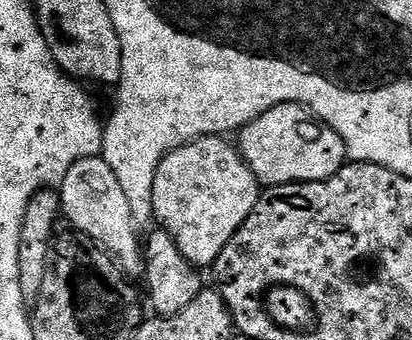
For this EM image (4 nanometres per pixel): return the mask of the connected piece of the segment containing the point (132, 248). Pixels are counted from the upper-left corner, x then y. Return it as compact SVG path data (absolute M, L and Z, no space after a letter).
M102 158L85 159L84 161L76 161L72 165L72 169L68 169L68 173L64 177L64 181L60 184L60 194L62 196L62 215L64 216L71 228L79 231L82 235L87 235L92 242L97 243L127 276L141 276L144 271L144 243L138 234L140 228L134 222L132 217L132 209L128 205L128 196L124 194L124 188L120 185L120 181L116 181L116 173L105 163Z

